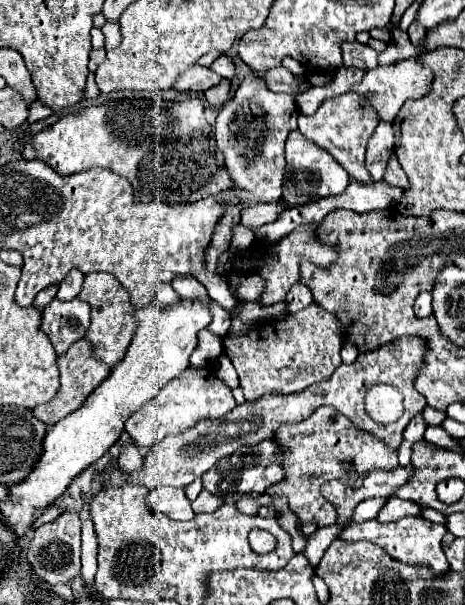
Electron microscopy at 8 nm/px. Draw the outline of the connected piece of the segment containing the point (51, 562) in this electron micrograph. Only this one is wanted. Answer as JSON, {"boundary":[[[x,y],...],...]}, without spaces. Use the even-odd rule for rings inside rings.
{"boundary":[[[62,513],[52,523],[46,523],[34,531],[34,537],[28,545],[26,553],[32,571],[46,583],[68,583],[80,575],[80,519],[78,513]]]}

